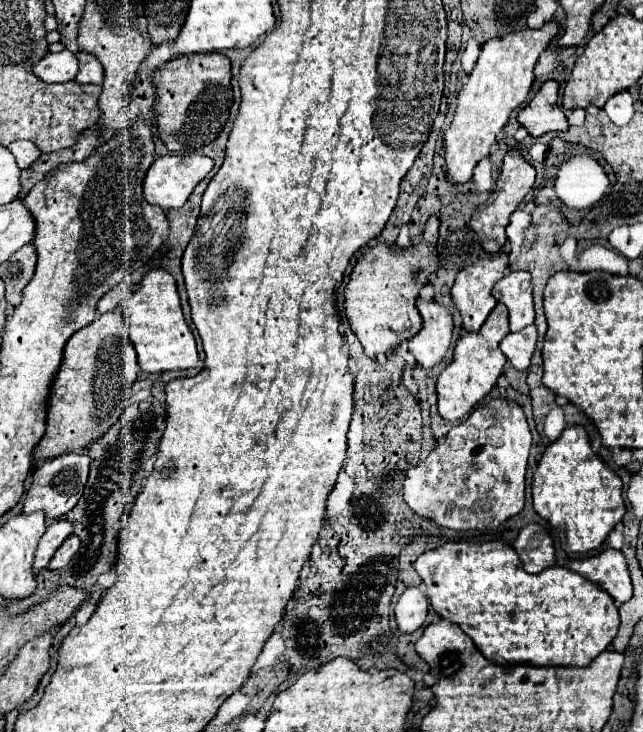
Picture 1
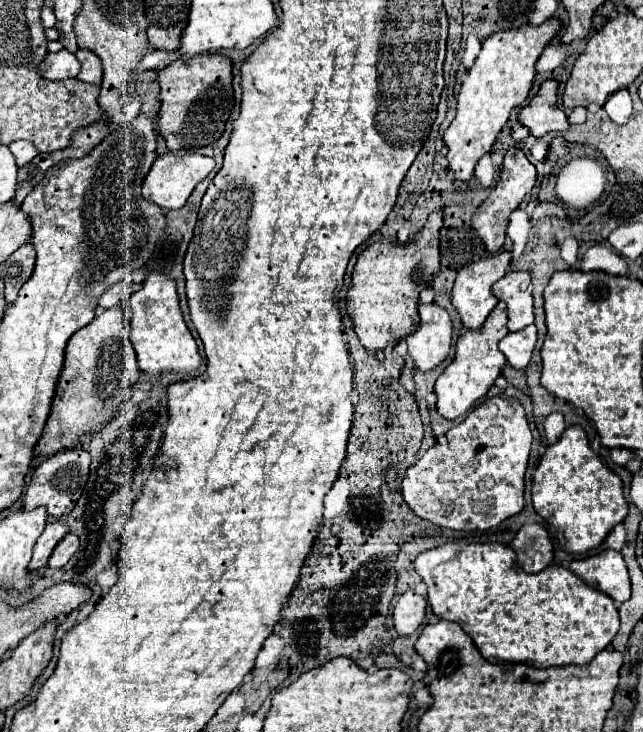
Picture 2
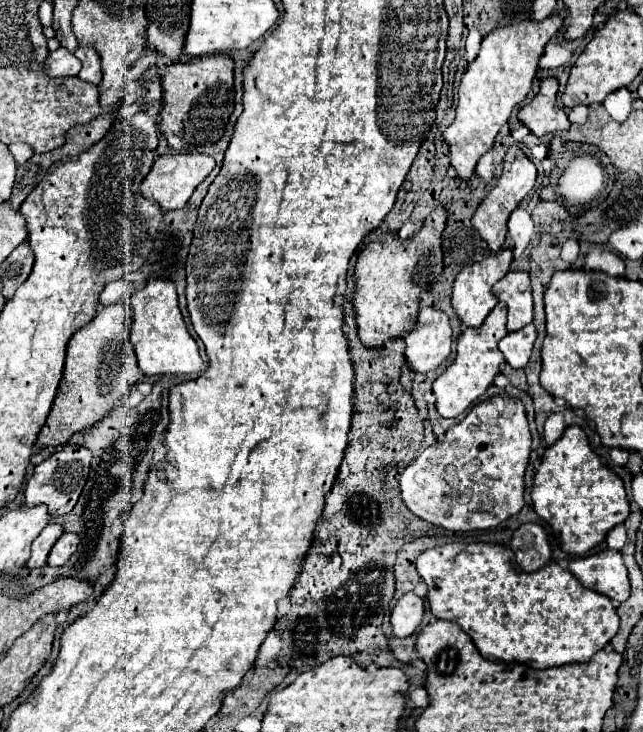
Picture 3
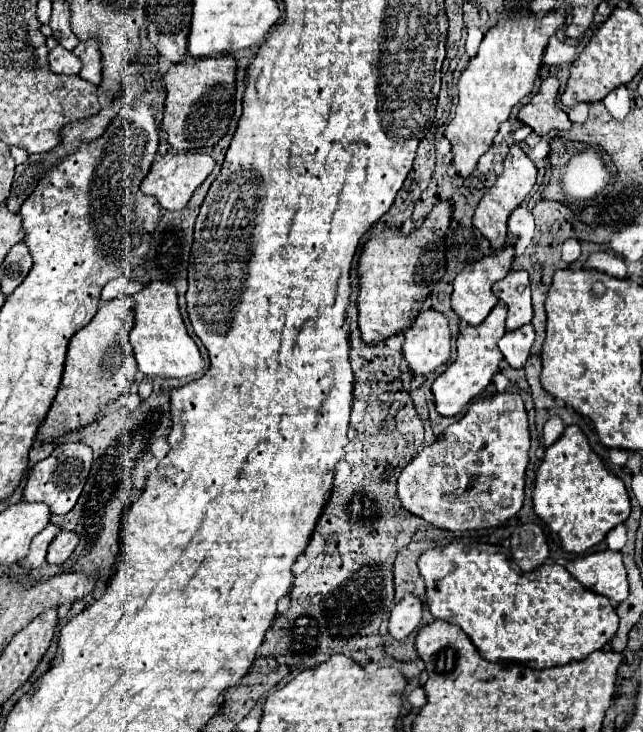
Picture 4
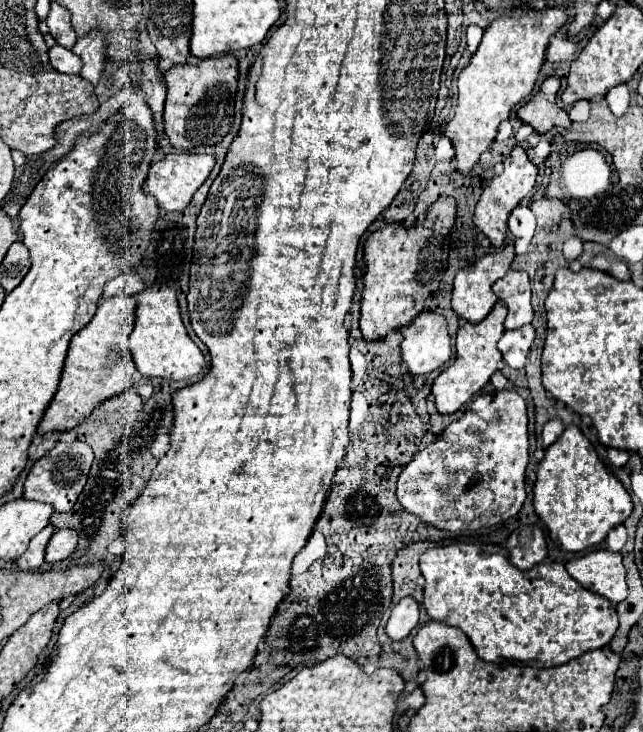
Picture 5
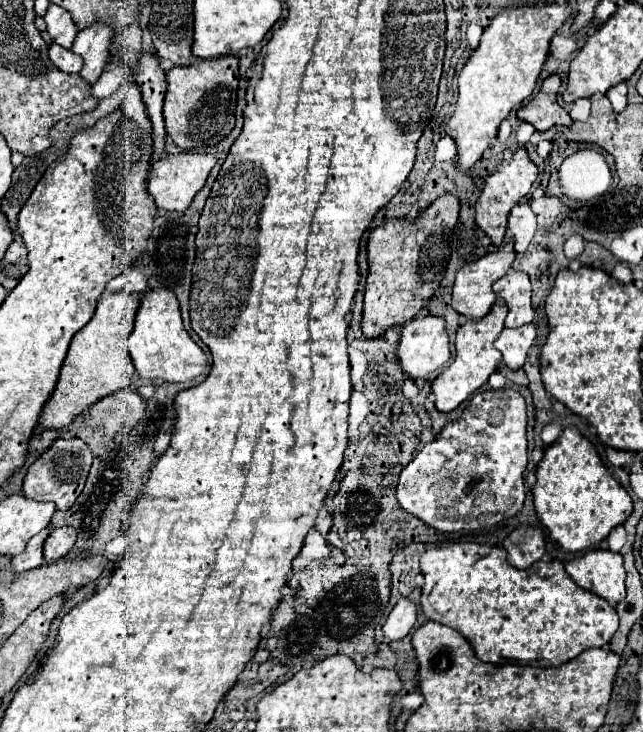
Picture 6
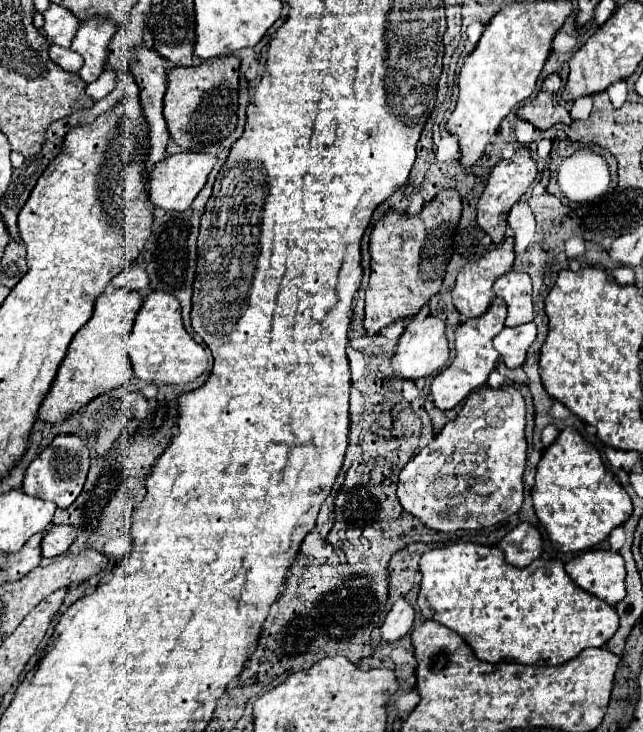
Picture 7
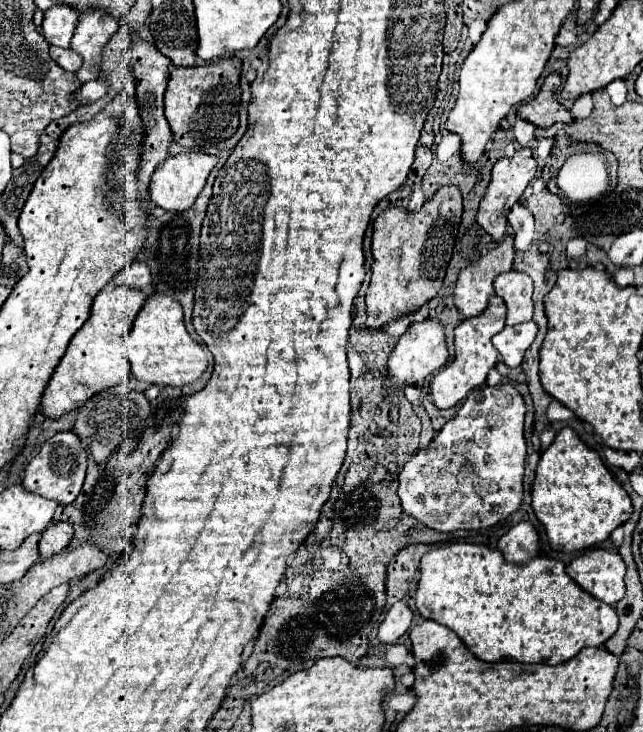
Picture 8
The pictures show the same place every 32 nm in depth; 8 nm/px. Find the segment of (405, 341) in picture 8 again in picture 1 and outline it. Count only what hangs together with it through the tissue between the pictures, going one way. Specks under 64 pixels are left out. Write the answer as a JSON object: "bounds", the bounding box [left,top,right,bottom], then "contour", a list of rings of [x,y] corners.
{"bounds":[408,296,454,368],"contour":[[[420,296],[416,300],[416,306],[424,318],[424,328],[414,338],[410,338],[408,346],[420,366],[432,368],[444,358],[444,354],[450,348],[450,338],[454,328],[452,316],[442,304],[434,300],[426,302]]]}

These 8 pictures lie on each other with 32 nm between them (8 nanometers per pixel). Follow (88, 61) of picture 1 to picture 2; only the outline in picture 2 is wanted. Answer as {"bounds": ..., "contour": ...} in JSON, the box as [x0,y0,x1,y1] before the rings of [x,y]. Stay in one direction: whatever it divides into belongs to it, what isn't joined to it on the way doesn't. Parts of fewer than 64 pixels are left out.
{"bounds":[76,50,102,84],"contour":[[[78,50],[76,58],[80,60],[82,68],[80,74],[76,76],[80,82],[90,82],[90,84],[100,84],[102,82],[102,64],[100,58],[94,52],[88,50]]]}

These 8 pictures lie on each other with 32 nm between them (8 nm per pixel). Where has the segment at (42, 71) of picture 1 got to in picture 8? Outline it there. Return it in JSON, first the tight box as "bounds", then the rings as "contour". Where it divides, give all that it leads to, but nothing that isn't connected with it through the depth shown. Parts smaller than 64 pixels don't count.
{"bounds":[50,46,82,72],"contour":[[[50,46],[50,58],[64,70],[68,72],[76,72],[80,66],[82,66],[82,58],[78,52],[74,52],[72,48],[64,50],[64,48],[58,48],[58,46]]]}

